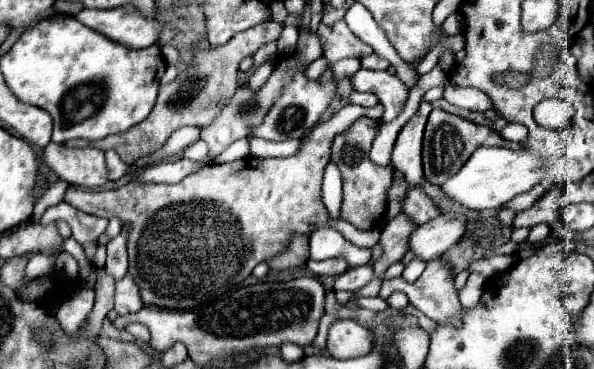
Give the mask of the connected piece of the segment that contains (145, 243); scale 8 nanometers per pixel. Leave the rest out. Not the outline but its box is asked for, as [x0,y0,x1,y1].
[65,106,383,310]

